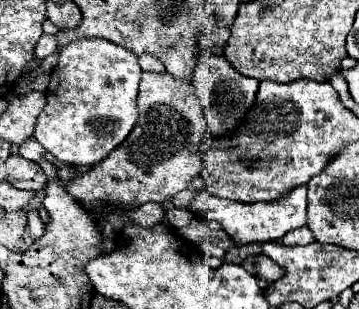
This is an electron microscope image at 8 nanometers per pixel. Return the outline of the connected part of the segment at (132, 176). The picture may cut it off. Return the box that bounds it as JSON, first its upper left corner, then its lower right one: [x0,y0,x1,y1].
[65,73,207,205]

